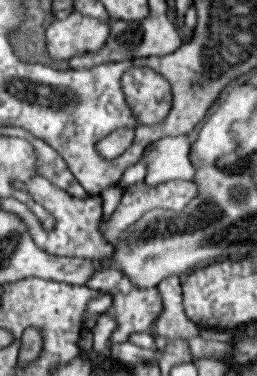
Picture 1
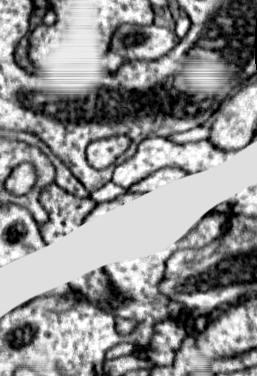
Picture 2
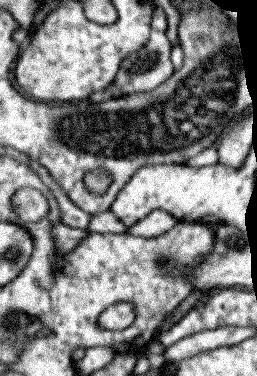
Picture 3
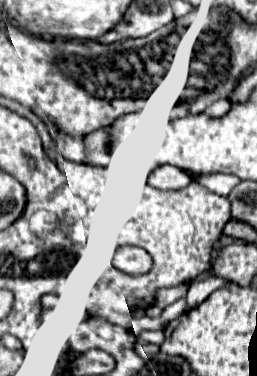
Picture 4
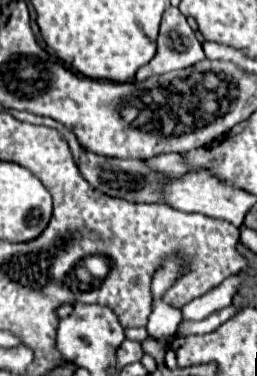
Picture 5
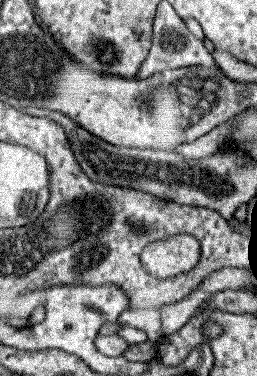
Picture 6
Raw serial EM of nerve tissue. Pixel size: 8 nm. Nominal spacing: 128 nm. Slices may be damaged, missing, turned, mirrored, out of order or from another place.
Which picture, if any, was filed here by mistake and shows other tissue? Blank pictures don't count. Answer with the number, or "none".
none

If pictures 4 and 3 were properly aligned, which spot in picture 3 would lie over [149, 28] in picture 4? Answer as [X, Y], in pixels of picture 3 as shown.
[157, 86]

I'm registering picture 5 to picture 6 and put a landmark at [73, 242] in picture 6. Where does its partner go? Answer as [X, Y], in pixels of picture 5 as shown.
[83, 252]

